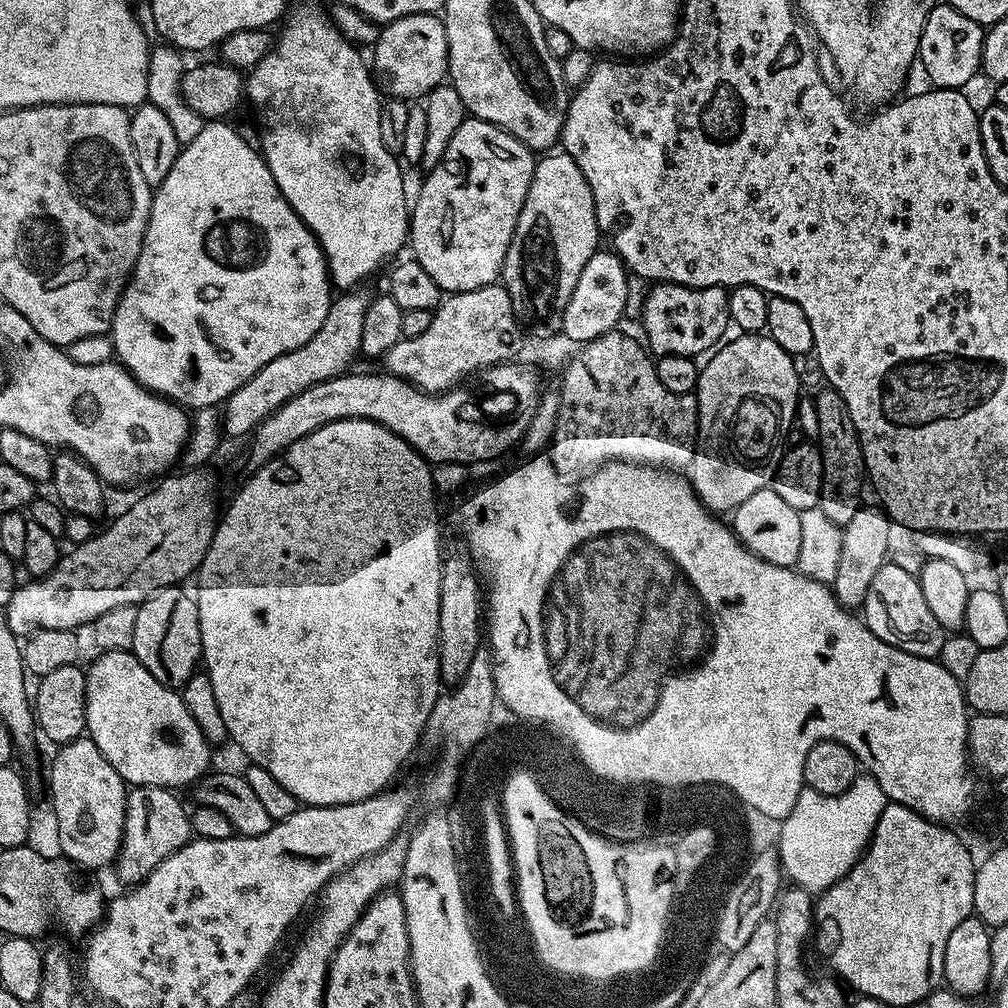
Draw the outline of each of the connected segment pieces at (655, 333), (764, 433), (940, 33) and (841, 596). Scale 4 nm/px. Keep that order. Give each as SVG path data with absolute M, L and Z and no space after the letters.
M653 283L644 297L643 324L643 339L656 356L703 357L725 339L724 331L730 328L728 292L724 288L687 288L681 284Z
M736 334L730 340L721 343L700 368L694 393L696 453L686 469L696 497L713 514L731 514L738 506L742 506L742 502L746 502L746 498L750 498L750 494L758 494L758 490L771 485L772 479L776 477L776 468L786 451L784 439L791 428L793 431L796 406L801 395L800 376L796 373L797 361L786 354L778 342L766 334Z
M937 2L932 7L930 14L926 18L926 26L922 26L922 38L920 39L920 54L918 57L919 67L924 67L924 72L933 81L931 82L937 88L955 88L963 89L963 84L968 84L975 78L976 72L981 71L982 50L984 49L985 29L978 22L966 18L966 14L958 14L946 2Z
M861 506L858 514L854 514L850 522L842 525L842 552L839 555L838 574L835 575L830 587L840 605L849 610L859 609L863 605L870 590L870 582L874 582L874 574L878 574L878 570L882 570L882 566L890 560L888 552L890 553L892 548L890 542L892 521L889 520L887 512L876 508Z

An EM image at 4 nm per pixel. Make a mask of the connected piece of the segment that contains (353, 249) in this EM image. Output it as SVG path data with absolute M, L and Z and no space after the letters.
M300 4L296 9L294 8L287 13L286 19L283 21L283 24L285 23L284 29L281 30L280 36L278 32L266 58L262 58L262 62L258 62L258 66L254 66L247 73L246 100L247 103L250 102L256 107L261 122L268 127L268 133L261 138L259 147L262 149L263 158L268 163L268 169L278 190L282 190L286 202L290 202L290 206L298 214L298 218L302 218L304 225L316 235L316 241L320 243L320 249L324 252L324 261L328 263L328 275L331 283L337 289L352 290L363 285L360 283L367 276L374 275L383 266L387 256L394 255L403 244L405 247L409 243L410 196L404 193L404 176L400 173L401 161L390 150L386 150L386 146L382 146L382 133L378 130L382 96L365 57L364 60L360 57L361 49L347 40L324 12L322 14L316 11L314 5Z

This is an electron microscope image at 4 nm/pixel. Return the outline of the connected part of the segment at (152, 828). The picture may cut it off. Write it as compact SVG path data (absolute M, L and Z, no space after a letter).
M136 786L129 791L120 852L115 858L116 872L124 886L145 880L170 854L193 839L189 809L180 805L175 791L166 788Z

